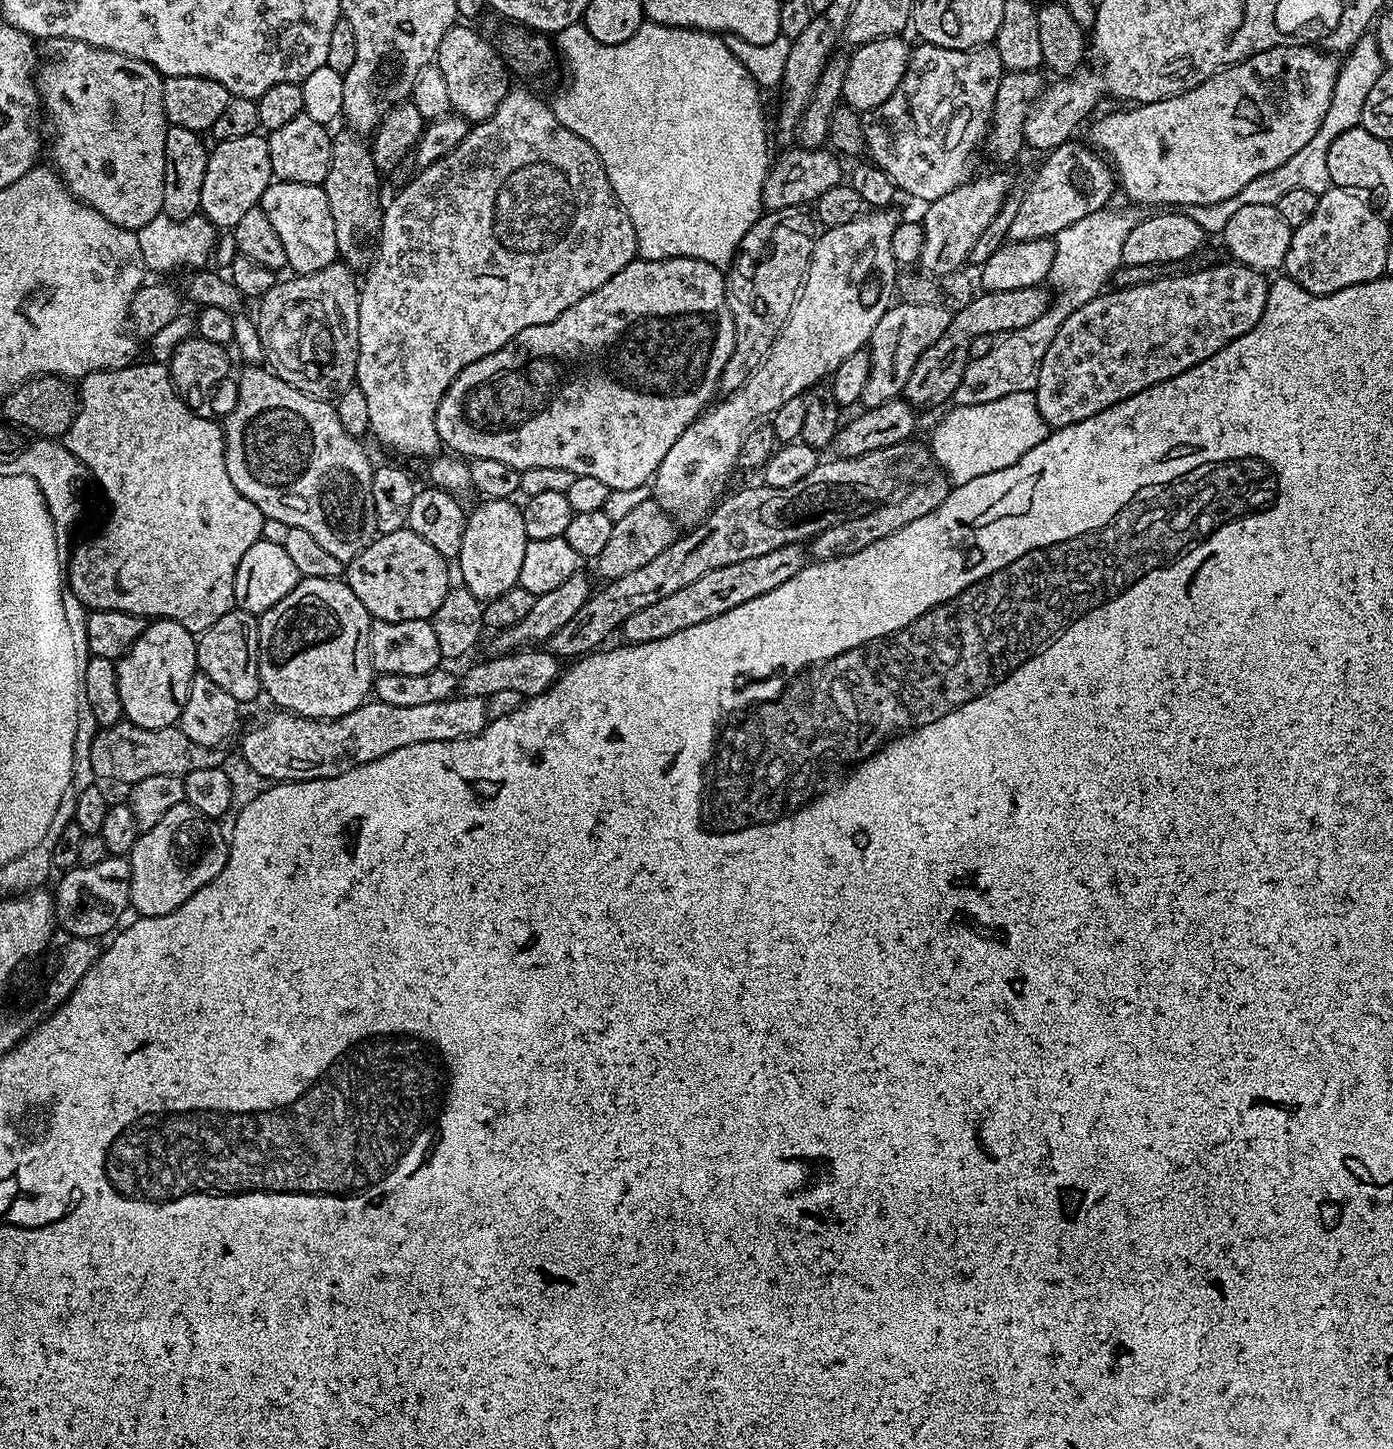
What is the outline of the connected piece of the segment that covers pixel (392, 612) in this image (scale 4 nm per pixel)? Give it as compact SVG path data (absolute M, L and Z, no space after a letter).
M405 526L394 530L385 536L377 535L362 554L346 564L346 583L354 594L358 594L358 602L366 606L369 616L373 620L385 620L386 622L410 622L411 620L431 620L432 616L442 606L442 598L446 598L450 581L448 581L449 561L426 538L414 534L411 528Z

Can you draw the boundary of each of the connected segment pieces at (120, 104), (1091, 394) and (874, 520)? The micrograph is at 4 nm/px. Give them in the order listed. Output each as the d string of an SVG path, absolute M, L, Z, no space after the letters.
M73 43L57 60L52 60L48 64L48 69L41 71L38 76L38 96L42 101L42 108L48 111L48 116L52 119L52 128L56 131L56 141L52 144L52 152L56 155L55 167L58 169L59 175L62 177L67 189L82 204L87 204L89 208L93 208L98 214L110 214L110 192L108 186L100 186L94 180L98 180L98 172L100 172L100 158L94 164L94 152L100 152L100 136L108 136L108 132L116 132L116 122L120 122L120 220L116 225L119 228L131 228L133 230L140 229L144 224L150 222L156 215L162 212L164 203L162 202L162 190L164 189L164 167L166 166L166 158L164 151L166 150L166 134L170 127L168 118L164 114L164 99L162 98L162 90L164 89L164 81L156 69L151 68L146 62L142 62L138 58L130 58L126 54L118 54L111 52L105 48L89 48L86 44Z
M1227 263L1204 268L1201 272L1188 272L1185 276L1165 275L1139 288L1104 290L1074 310L1074 314L1062 322L1058 334L1054 334L1054 342L1050 342L1046 358L1042 358L1036 379L1034 395L1038 414L1042 414L1049 429L1094 418L1094 414L1142 390L1190 370L1198 362L1218 354L1218 350L1234 342L1234 338L1250 331L1262 318L1262 310L1266 310L1269 281L1245 264Z
M944 474L930 476L913 483L903 494L881 504L880 507L850 518L846 522L838 522L838 526L830 526L830 530L822 530L822 534L812 537L807 545L807 555L813 561L817 561L842 558L846 554L858 554L858 550L866 550L866 546L874 546L878 538L890 538L894 530L902 530L902 526L910 526L910 522L930 514L930 510L938 510L938 506L942 506L942 502L948 496L950 481Z

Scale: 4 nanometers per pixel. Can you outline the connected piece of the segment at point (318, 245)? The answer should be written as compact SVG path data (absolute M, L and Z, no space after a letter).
M276 180L262 194L258 207L270 218L270 226L274 226L274 234L278 234L282 250L286 250L287 267L293 268L293 273L305 276L337 263L334 214L330 214L330 202L321 185Z

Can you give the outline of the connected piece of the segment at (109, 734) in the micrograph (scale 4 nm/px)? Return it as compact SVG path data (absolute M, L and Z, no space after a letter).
M127 722L112 724L99 729L91 742L91 770L100 781L118 782L131 786L142 778L154 778L154 774L174 774L185 776L190 770L210 770L221 767L225 762L223 747L207 748L190 742L179 726L146 730Z

